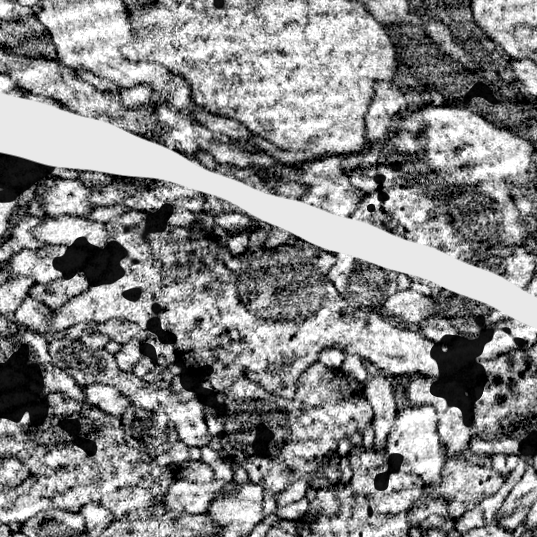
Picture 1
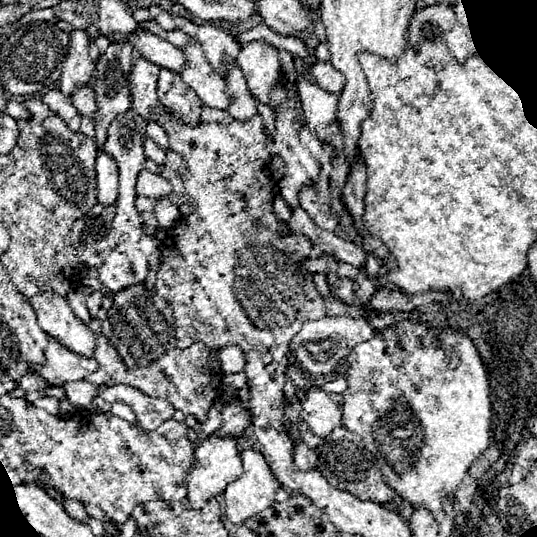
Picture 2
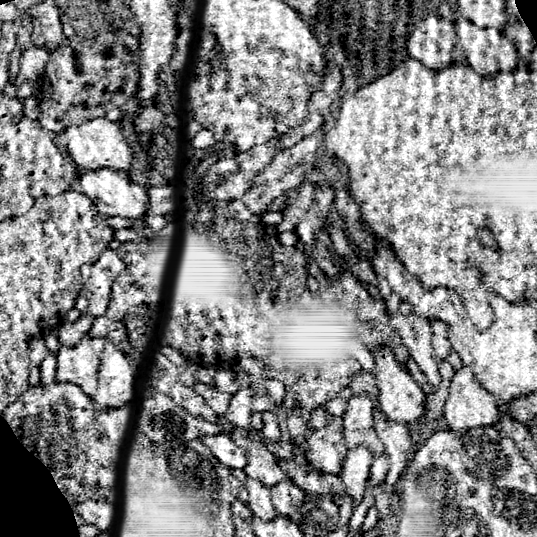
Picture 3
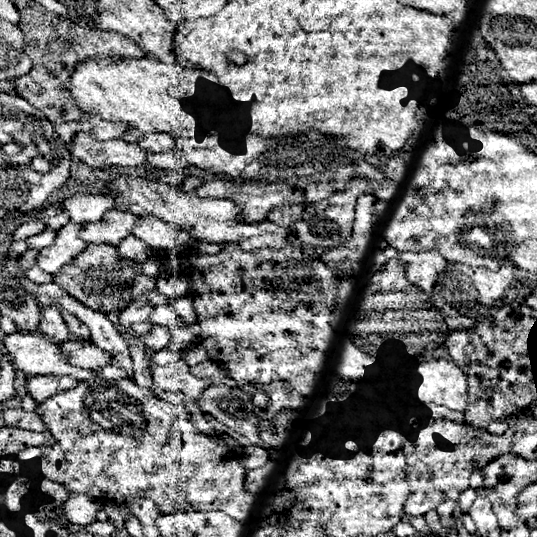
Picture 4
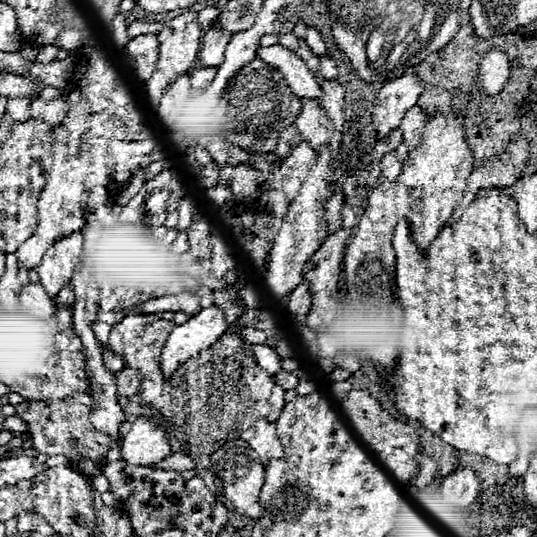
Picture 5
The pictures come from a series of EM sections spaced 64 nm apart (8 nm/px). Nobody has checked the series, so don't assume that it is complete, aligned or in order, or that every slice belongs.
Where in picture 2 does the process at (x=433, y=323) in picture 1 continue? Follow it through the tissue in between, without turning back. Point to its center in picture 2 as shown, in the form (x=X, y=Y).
(x=305, y=460)

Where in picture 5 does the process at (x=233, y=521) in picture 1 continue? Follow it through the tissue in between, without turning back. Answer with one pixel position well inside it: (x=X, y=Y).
(x=59, y=259)

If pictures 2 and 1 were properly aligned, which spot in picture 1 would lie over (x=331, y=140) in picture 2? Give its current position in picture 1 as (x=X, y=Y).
(x=192, y=137)

